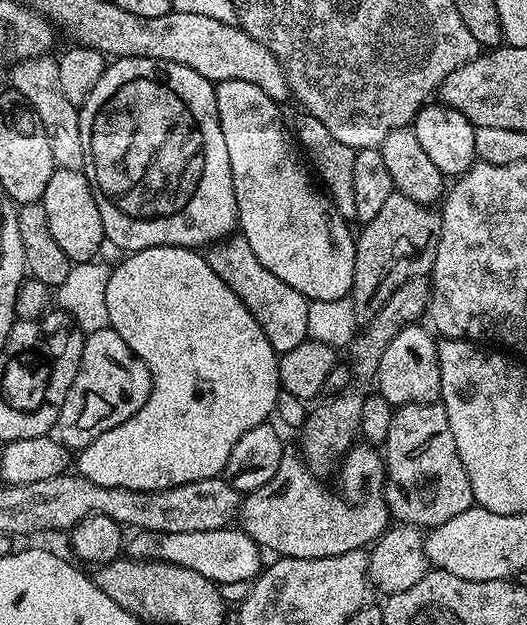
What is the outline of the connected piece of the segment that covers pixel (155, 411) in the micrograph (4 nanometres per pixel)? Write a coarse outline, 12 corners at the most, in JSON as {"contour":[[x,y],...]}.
{"contour":[[190,248],[111,268],[145,362],[133,418],[78,453],[97,486],[218,476],[268,423],[279,356]]}

